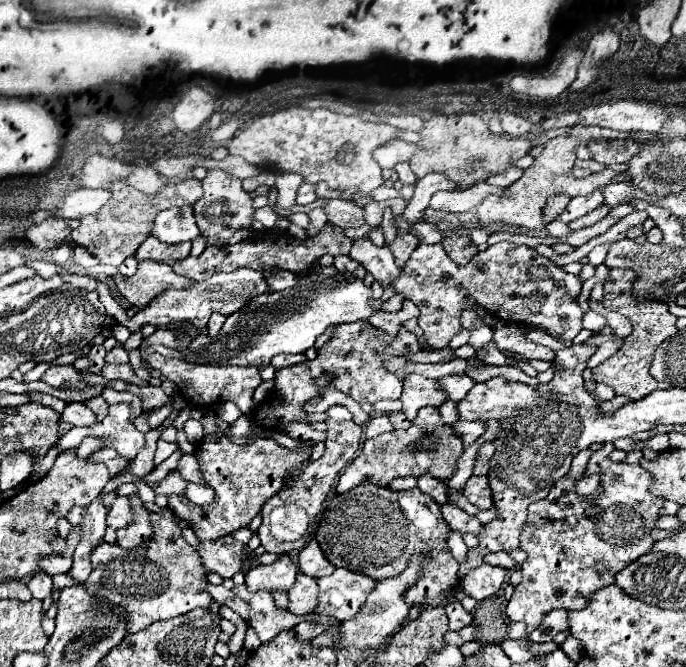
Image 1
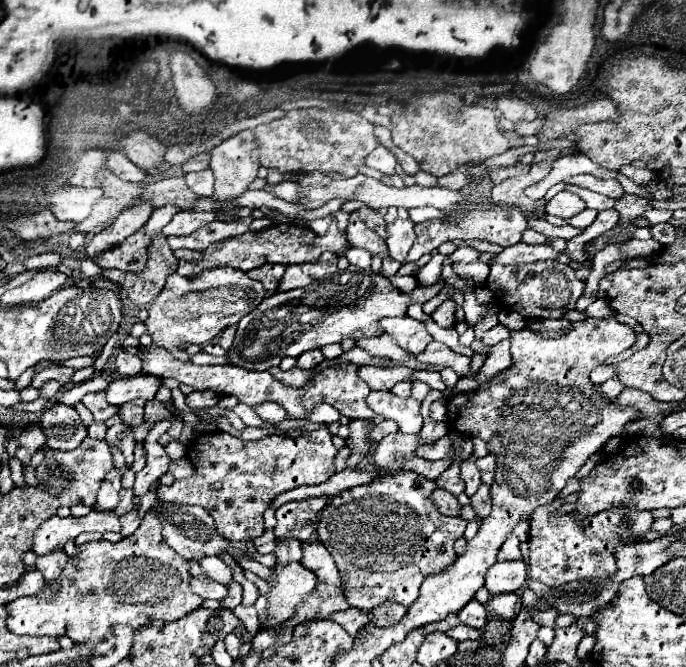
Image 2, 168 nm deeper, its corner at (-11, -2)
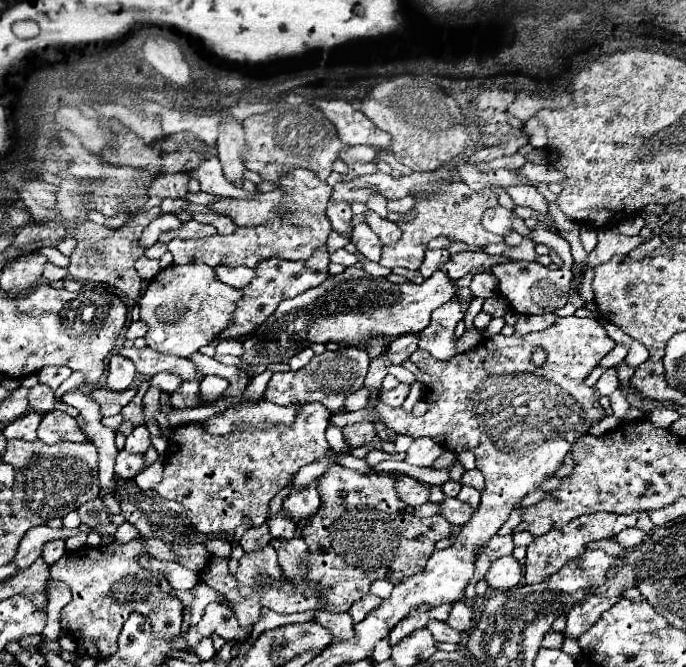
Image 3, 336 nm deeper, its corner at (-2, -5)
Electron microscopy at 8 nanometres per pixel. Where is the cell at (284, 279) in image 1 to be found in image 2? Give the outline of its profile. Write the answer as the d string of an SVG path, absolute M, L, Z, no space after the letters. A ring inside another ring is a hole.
M264 264L264 266L258 266L258 268L248 270L246 274L248 274L252 280L262 282L262 286L266 288L266 292L274 294L274 290L276 290L276 286L278 286L284 270L286 270L286 266L282 266L282 264Z

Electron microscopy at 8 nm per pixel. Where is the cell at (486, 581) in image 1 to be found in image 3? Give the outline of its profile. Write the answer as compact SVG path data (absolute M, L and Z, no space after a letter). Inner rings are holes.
M501 557L489 567L485 581L493 591L509 591L519 585L521 577L523 573L519 561L515 557Z

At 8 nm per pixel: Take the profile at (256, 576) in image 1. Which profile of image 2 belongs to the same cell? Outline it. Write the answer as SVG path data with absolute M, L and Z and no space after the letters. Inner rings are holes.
M288 538L278 542L276 540L276 548L274 548L274 556L278 562L300 562L300 554L302 554L302 542L296 538Z

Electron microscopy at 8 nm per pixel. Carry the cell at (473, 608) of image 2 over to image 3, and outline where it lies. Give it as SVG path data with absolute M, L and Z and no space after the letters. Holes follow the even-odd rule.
M459 601L459 603L453 605L453 609L451 609L449 619L447 619L447 625L451 625L453 629L459 629L459 631L469 631L471 625L475 625L475 621L477 621L475 611L473 611L467 603Z

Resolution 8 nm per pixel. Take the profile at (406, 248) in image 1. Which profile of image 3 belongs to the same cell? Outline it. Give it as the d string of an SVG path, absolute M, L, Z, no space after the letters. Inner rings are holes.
M367 211L365 215L367 215L367 219L365 219L367 225L379 235L379 239L383 241L383 245L395 245L399 241L401 229L399 229L397 223L389 221L389 219L383 219L383 217L379 217L373 211Z

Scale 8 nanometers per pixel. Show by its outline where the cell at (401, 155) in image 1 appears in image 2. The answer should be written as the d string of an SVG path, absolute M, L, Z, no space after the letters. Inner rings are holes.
M376 146L368 156L366 156L366 166L382 172L382 174L394 174L394 166L396 166L396 158L390 154L390 150L386 150L384 146Z

